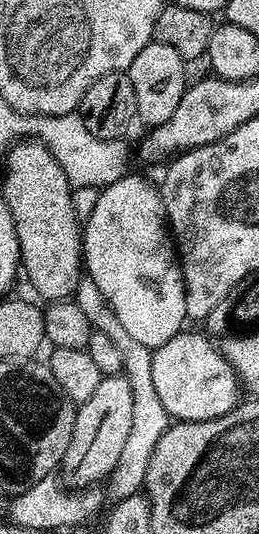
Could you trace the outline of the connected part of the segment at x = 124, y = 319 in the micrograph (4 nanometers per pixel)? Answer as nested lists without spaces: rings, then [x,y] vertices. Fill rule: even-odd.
[[[128,175],[120,179],[117,183],[107,186],[100,192],[97,199],[97,207],[93,207],[93,215],[85,218],[83,230],[83,264],[85,266],[86,276],[93,279],[93,283],[97,283],[97,288],[105,295],[105,299],[109,303],[109,307],[113,307],[113,315],[117,315],[117,319],[121,319],[121,323],[125,327],[125,331],[129,331],[129,335],[133,335],[133,339],[137,339],[137,343],[145,343],[145,347],[152,351],[161,348],[165,343],[169,343],[169,339],[173,339],[173,335],[177,335],[184,328],[183,321],[188,320],[185,311],[185,287],[183,286],[183,268],[179,265],[179,258],[174,240],[169,228],[167,220],[167,212],[163,206],[163,195],[158,188],[155,189],[143,177],[134,177]]]

